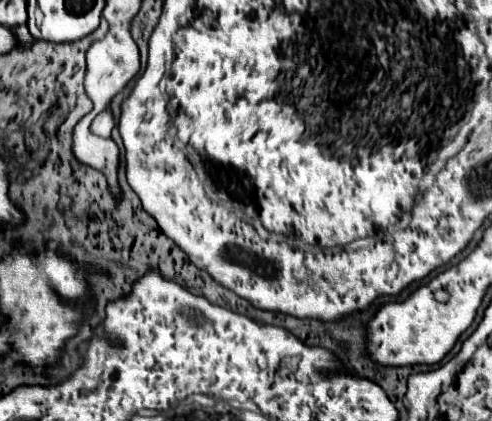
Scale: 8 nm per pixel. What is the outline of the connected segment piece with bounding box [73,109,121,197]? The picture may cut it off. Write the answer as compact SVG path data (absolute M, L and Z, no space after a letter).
M92 109L89 115L85 115L73 131L73 153L82 164L101 169L107 175L111 193L119 197L119 185L117 185L117 165L119 165L119 147L113 139L97 137L89 131L89 125L93 117L99 111Z

